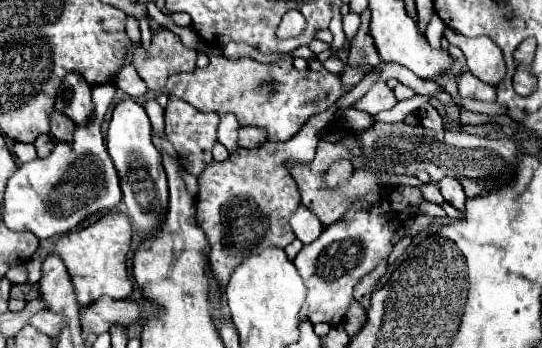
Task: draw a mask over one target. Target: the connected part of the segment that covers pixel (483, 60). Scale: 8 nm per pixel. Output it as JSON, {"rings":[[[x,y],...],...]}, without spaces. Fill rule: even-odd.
{"rings":[[[445,28],[445,38],[451,44],[457,44],[465,54],[467,68],[487,84],[499,84],[505,72],[505,60],[501,48],[489,36],[475,36],[463,38],[451,28]]]}

